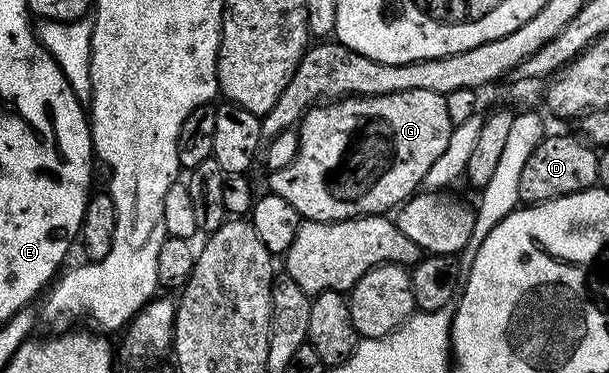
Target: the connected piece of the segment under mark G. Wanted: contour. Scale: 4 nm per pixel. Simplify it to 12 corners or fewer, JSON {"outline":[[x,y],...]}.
{"outline":[[436,90],[308,109],[269,191],[302,220],[397,209],[454,124]]}

